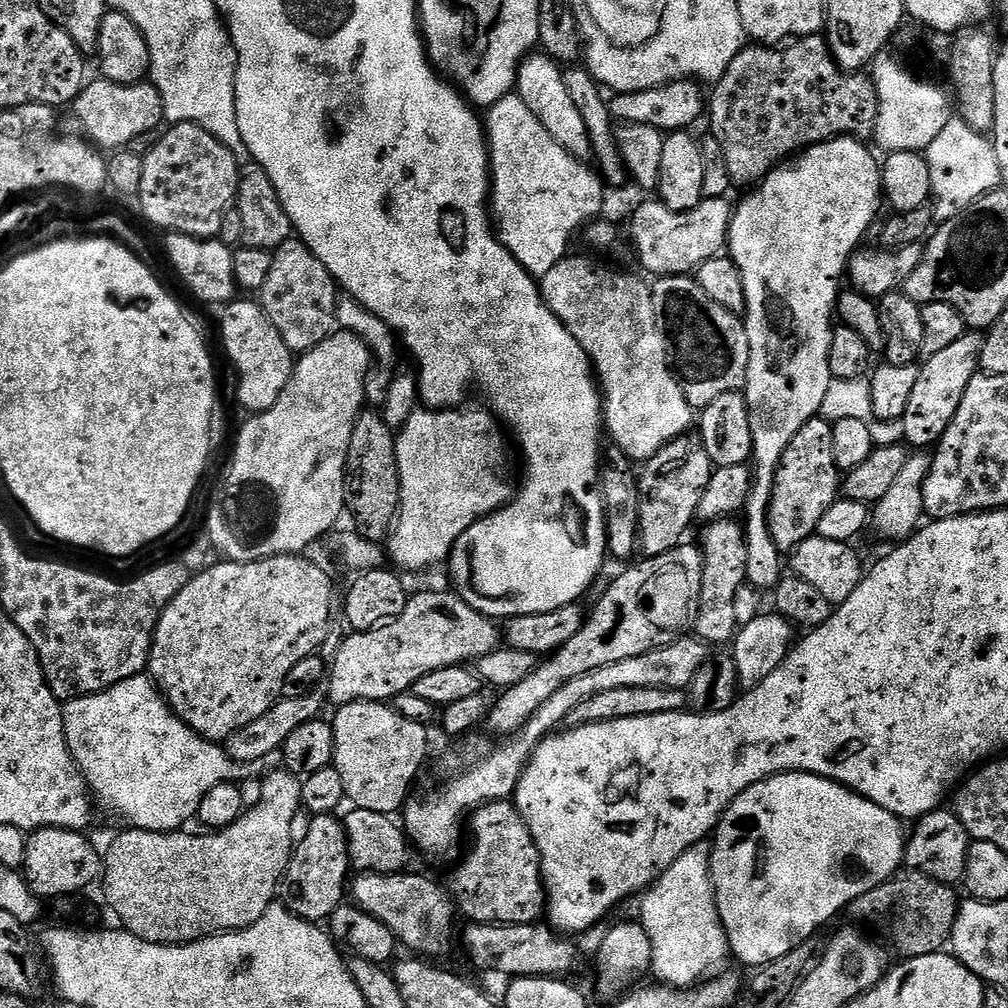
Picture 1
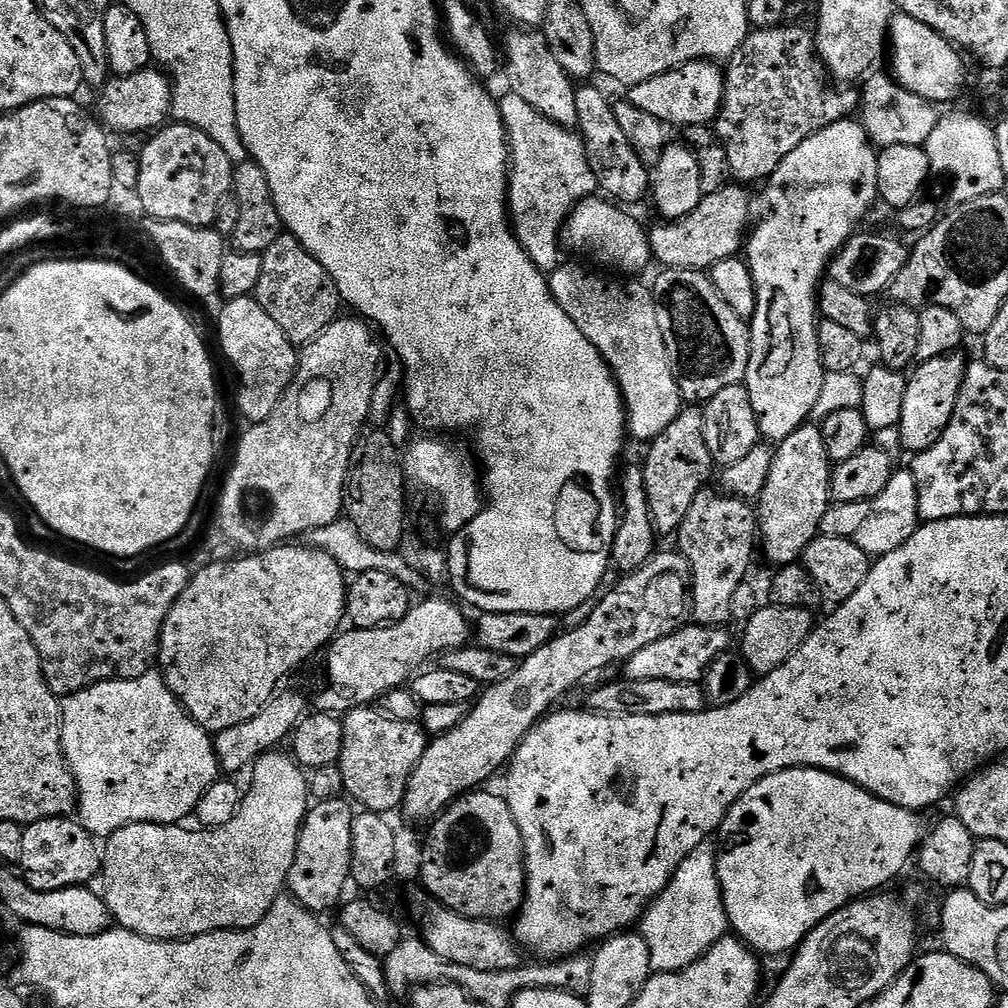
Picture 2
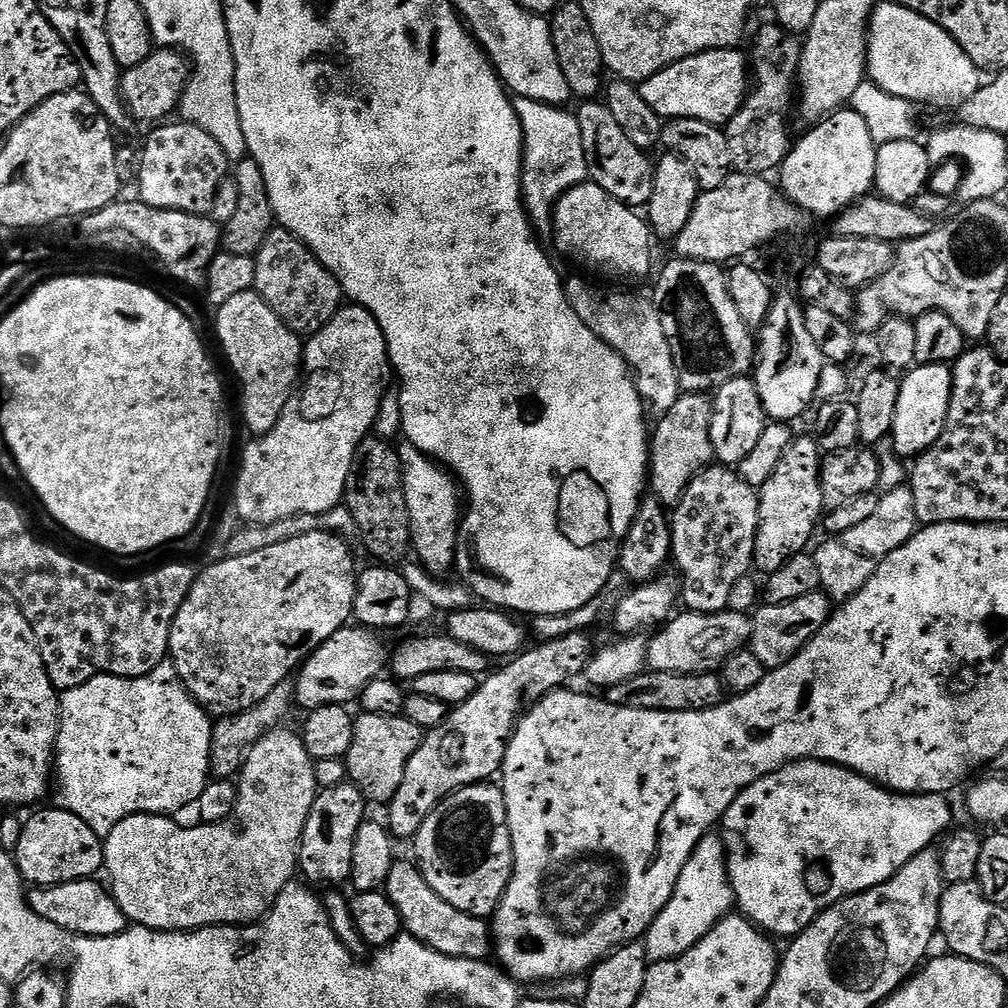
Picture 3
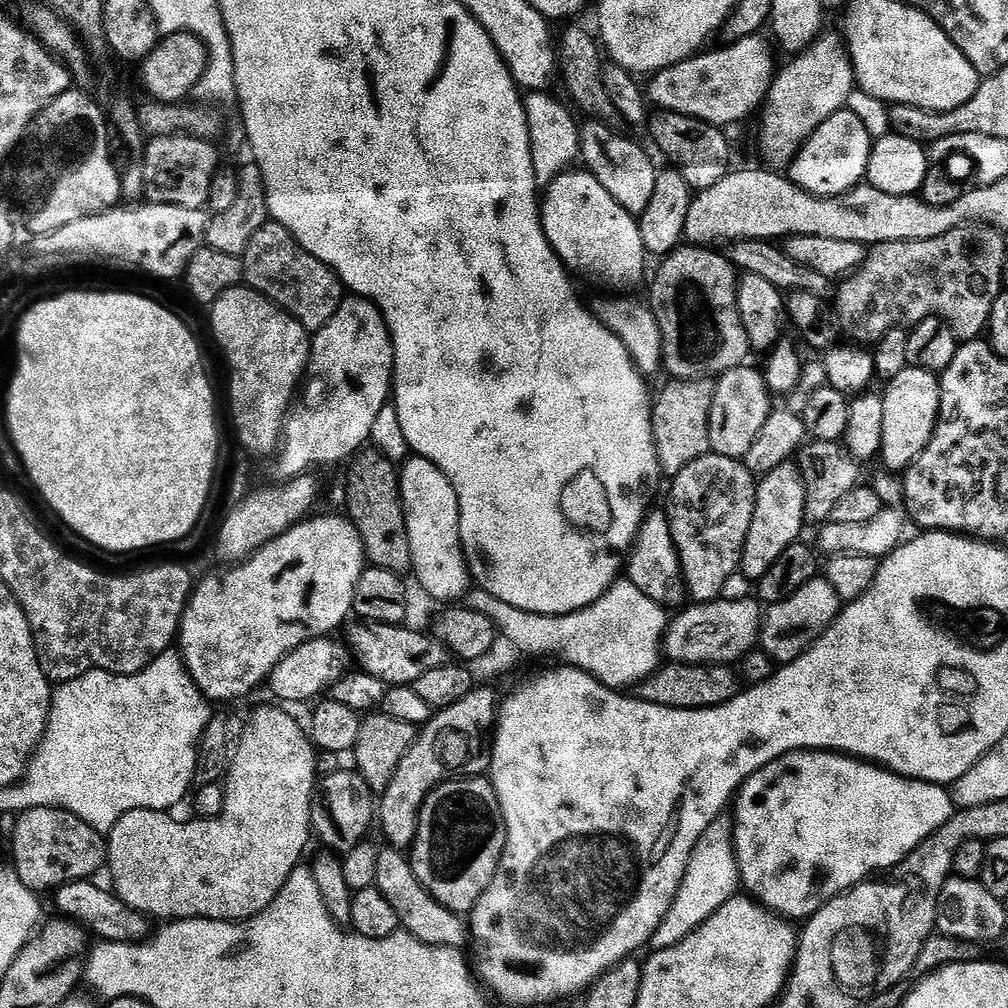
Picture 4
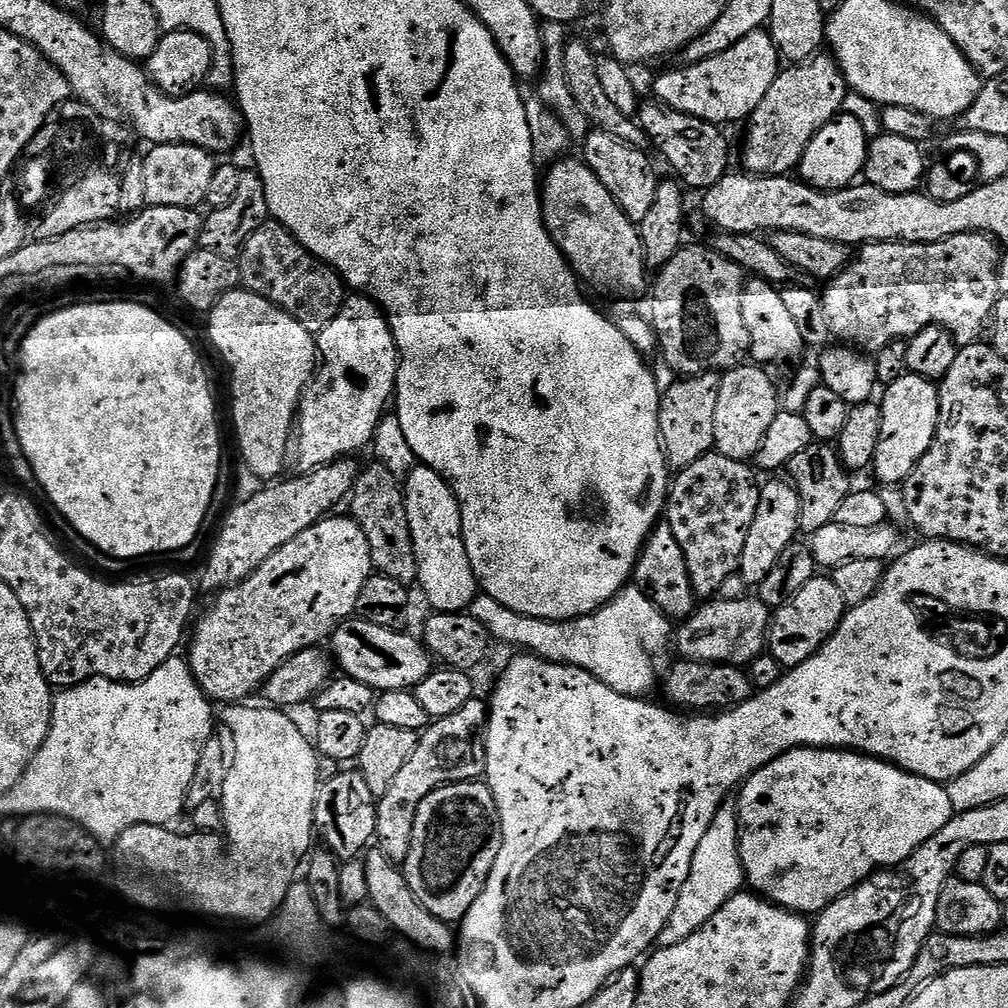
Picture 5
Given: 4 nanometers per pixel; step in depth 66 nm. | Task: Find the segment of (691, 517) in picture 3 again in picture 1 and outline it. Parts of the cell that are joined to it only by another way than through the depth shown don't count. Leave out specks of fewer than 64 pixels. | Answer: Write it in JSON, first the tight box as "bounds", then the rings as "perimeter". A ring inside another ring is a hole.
{"bounds":[694,518,748,646],"perimeter":[[[732,518],[714,520],[703,525],[704,533],[698,539],[698,547],[704,556],[702,570],[702,598],[694,632],[710,646],[731,645],[738,631],[738,614],[734,611],[734,597],[748,579],[746,570],[746,533],[743,523]]]}

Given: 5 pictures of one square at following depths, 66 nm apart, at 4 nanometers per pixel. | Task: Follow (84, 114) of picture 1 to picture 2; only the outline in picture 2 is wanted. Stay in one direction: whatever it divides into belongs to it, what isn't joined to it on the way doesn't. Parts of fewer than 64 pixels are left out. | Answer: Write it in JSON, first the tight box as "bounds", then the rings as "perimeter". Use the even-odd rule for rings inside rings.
{"bounds":[99,66,172,133],"perimeter":[[[149,66],[129,76],[113,75],[99,89],[101,121],[113,133],[147,132],[159,130],[169,123],[172,116],[172,82],[159,67]]]}

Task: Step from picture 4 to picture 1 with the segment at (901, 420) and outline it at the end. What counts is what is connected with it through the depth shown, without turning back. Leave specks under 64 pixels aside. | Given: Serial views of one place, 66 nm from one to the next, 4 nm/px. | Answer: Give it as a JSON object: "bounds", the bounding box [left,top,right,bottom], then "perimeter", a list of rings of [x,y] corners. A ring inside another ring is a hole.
{"bounds":[904,331,984,450],"perimeter":[[[965,331],[958,342],[946,346],[946,350],[927,357],[920,364],[918,383],[910,394],[910,403],[906,405],[904,415],[904,440],[913,449],[928,450],[940,443],[942,434],[946,434],[946,426],[958,414],[958,406],[962,406],[962,394],[966,394],[966,386],[980,372],[980,355],[984,345],[984,336],[979,331]]]}

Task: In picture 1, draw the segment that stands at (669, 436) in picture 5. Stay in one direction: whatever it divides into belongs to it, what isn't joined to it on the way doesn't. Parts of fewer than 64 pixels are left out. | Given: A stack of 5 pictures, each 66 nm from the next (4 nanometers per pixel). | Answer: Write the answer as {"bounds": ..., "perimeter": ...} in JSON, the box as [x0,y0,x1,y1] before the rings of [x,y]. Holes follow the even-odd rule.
{"bounds":[640,434,714,557],"perimeter":[[[685,434],[672,440],[643,465],[640,477],[640,547],[645,557],[661,556],[679,548],[688,527],[697,519],[699,503],[714,465],[699,435]]]}

